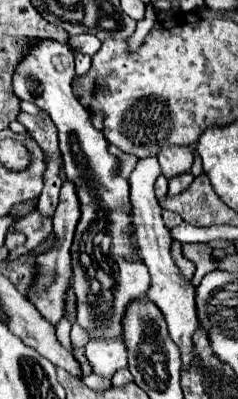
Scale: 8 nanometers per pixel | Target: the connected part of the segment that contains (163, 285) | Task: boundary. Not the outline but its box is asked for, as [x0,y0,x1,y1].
[128,158,198,368]

